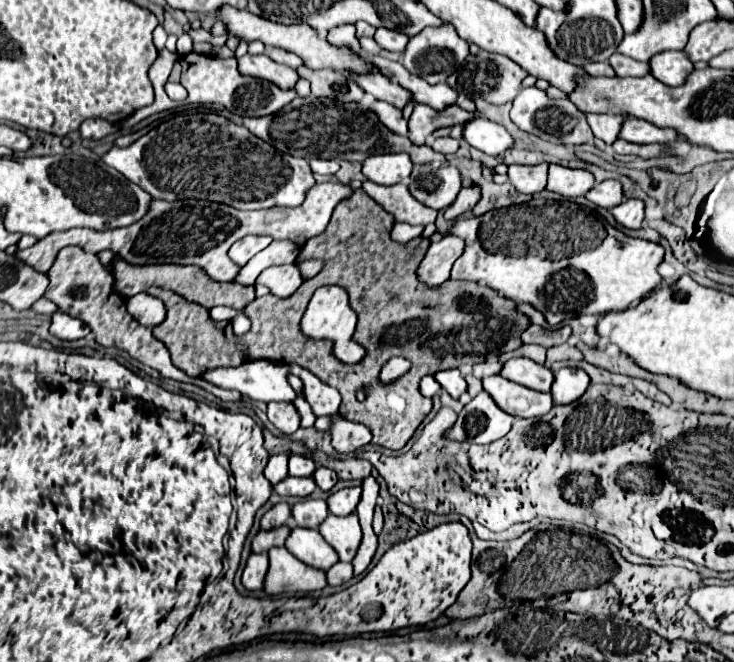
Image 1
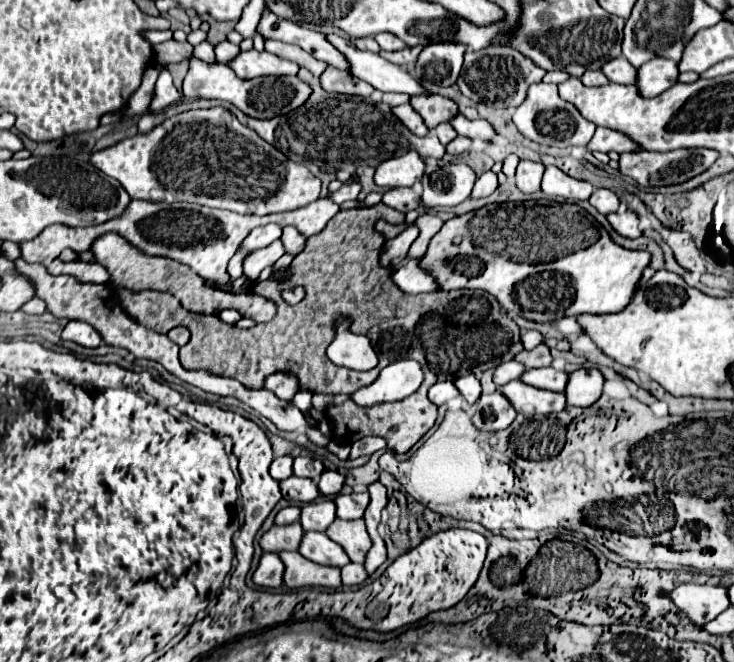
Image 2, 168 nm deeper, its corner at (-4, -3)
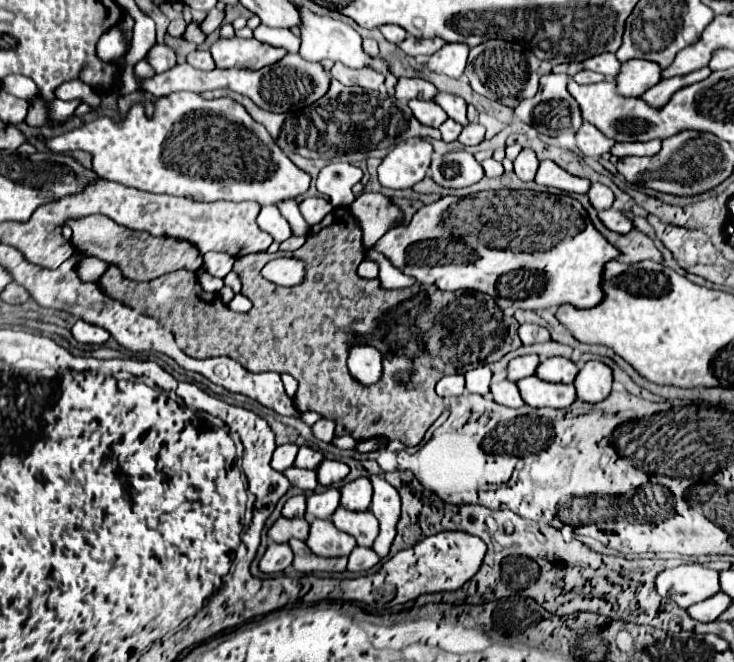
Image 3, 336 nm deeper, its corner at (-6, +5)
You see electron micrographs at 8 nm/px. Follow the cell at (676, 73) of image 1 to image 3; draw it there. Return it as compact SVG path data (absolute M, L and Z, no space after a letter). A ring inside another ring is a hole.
M632 59L622 63L622 69L616 77L618 93L624 97L642 97L652 85L662 79L662 67L654 65L654 61Z

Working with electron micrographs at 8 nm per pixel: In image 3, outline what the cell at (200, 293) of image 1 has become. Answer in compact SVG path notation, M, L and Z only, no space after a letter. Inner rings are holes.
M90 215L78 221L70 221L72 227L72 243L80 253L94 255L106 263L112 263L120 267L124 277L134 281L152 281L156 277L162 277L166 273L186 269L186 271L198 271L196 263L196 249L188 241L180 239L166 239L166 237L152 237L142 231L130 231L122 225L116 225L104 215Z

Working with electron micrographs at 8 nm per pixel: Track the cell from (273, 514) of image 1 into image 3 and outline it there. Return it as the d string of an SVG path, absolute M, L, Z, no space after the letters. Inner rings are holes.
M304 495L290 497L282 507L282 517L304 517L304 509L306 509L306 497Z

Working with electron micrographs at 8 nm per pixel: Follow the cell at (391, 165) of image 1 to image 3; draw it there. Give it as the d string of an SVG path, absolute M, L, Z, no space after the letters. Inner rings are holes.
M418 141L416 145L404 143L394 147L378 167L378 179L390 189L410 189L426 177L430 167L432 145Z

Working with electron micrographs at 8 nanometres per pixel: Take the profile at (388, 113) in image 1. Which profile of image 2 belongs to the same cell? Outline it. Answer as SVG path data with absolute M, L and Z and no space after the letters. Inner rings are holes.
M398 105L398 107L394 107L392 109L394 113L396 113L396 117L400 117L400 121L412 131L412 133L416 133L416 135L428 135L430 133L430 129L424 125L424 121L422 121L422 117L412 109L412 105Z

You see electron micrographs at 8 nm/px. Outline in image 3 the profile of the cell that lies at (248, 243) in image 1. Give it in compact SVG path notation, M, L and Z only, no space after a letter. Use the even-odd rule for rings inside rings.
M274 205L262 207L260 215L258 215L258 227L266 233L270 233L274 237L276 243L282 243L284 239L288 239L292 235L288 221L280 215L280 211Z

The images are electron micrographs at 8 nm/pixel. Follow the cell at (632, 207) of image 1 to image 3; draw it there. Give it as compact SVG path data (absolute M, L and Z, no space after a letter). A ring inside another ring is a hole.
M606 209L606 211L600 211L598 217L602 219L602 223L610 229L610 231L616 231L616 233L630 233L632 231L632 221L622 213L622 211L616 211L616 209Z

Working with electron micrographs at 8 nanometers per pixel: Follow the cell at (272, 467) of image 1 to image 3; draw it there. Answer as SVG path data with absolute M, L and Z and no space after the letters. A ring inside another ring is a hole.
M280 445L280 447L276 447L274 457L272 457L272 467L276 471L286 471L288 467L294 465L296 453L298 453L298 445Z

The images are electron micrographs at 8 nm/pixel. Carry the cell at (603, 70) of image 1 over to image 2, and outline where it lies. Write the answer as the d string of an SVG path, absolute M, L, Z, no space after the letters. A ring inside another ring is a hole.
M586 71L580 81L586 85L586 87L600 87L600 85L606 85L608 79L600 73L600 71Z

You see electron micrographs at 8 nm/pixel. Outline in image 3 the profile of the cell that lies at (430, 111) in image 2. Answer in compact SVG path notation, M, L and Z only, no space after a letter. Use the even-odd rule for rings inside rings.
M400 77L398 79L398 85L396 85L396 97L398 99L426 99L426 101L432 101L434 97L438 95L438 89L426 81L426 79L406 79L406 77Z

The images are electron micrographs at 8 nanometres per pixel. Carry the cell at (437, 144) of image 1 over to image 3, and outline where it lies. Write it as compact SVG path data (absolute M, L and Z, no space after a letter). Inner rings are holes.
M470 123L470 125L466 125L464 129L462 129L462 133L458 135L458 141L462 143L462 145L476 145L476 143L480 143L484 139L484 127L482 125L476 125L476 123Z

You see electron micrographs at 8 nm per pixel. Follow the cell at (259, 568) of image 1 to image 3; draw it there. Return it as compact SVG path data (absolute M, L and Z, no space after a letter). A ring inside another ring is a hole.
M270 543L262 561L260 561L260 571L270 575L270 573L282 573L288 565L292 565L292 549L288 543Z

